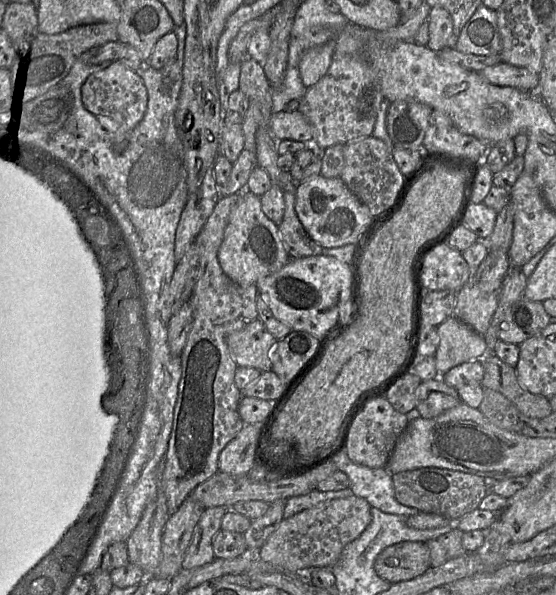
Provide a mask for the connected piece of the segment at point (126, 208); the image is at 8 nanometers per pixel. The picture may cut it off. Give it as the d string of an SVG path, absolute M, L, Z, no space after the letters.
M186 23L175 27L174 32L179 40L179 49L166 65L161 70L145 65L141 71L137 71L146 86L148 104L143 119L131 131L122 129L117 122L106 116L93 114L82 102L85 80L113 62L106 61L100 65L90 63L90 58L100 46L83 53L61 82L28 107L19 109L23 114L35 116L40 107L54 107L61 91L69 90L72 93L73 115L67 126L50 139L46 150L78 173L117 218L139 271L143 286L142 302L146 308L149 329L151 380L140 433L124 479L79 576L92 574L101 568L107 548L114 543L127 541L145 508L155 498L159 487L159 466L168 449L178 398L182 359L174 356L170 350L168 328L173 316L170 283L176 268L176 231L188 198L188 172L183 145L175 124L183 82Z

